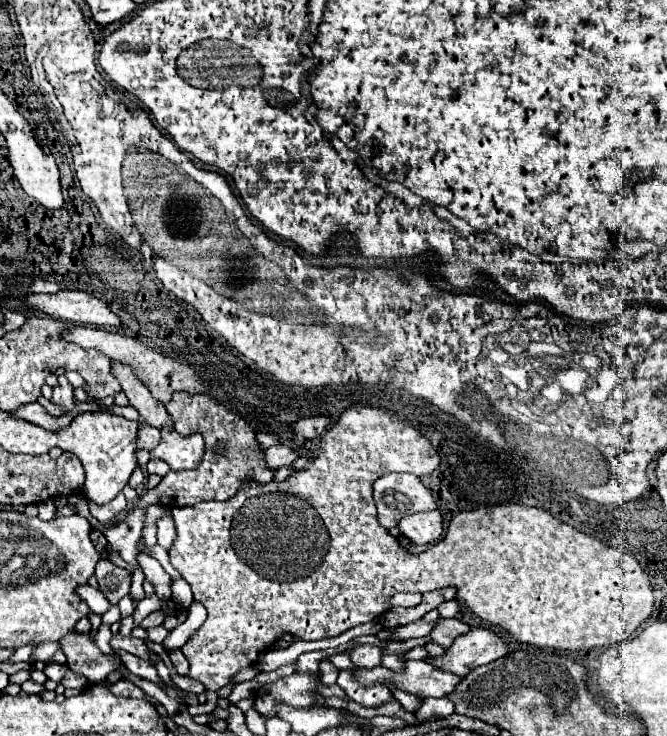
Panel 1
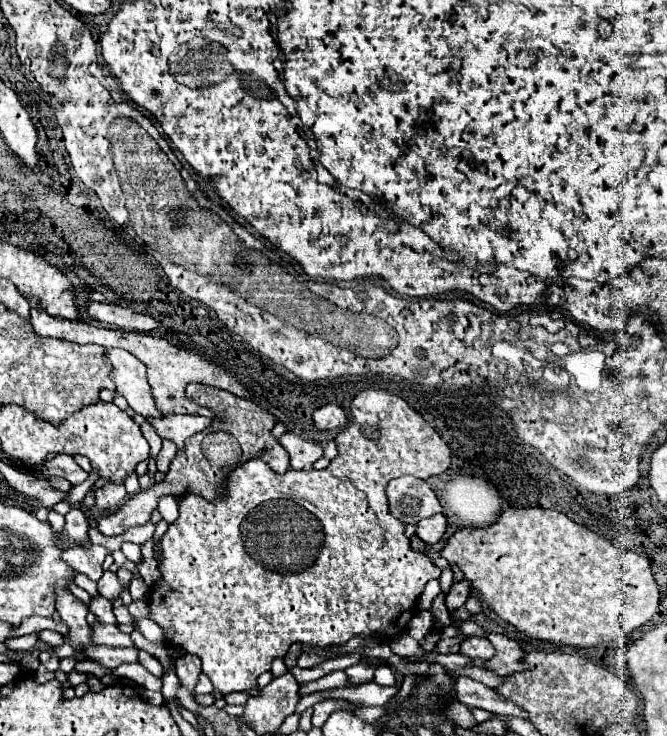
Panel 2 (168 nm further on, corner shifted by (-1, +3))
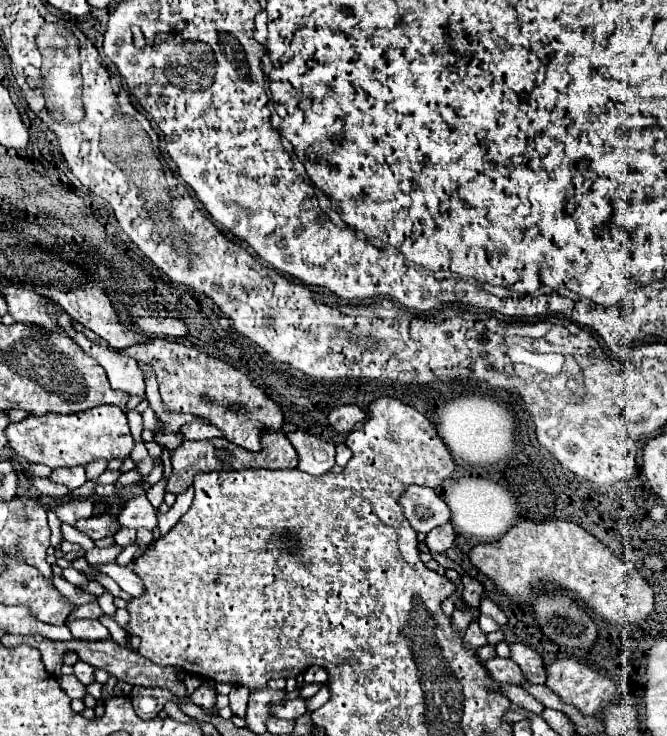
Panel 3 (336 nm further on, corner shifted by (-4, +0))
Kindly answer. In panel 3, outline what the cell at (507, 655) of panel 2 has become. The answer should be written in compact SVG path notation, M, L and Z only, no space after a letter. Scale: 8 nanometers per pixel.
M510 644L510 652L512 652L512 660L520 666L528 682L546 684L546 668L542 656L536 650L524 644Z

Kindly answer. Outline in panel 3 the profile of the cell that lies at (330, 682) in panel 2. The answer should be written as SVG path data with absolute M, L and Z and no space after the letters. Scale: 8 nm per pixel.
M294 698L294 700L286 700L286 702L276 702L276 704L270 706L270 712L276 718L296 720L298 716L302 716L306 712L306 700Z

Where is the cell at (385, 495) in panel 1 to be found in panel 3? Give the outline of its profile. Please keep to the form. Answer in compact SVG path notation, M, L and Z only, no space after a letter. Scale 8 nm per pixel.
M412 486L400 498L406 520L416 532L428 534L430 530L446 524L450 520L450 510L442 498L436 496L432 488Z

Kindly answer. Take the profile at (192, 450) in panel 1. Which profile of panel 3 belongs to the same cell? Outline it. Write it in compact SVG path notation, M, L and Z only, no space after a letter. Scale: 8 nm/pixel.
M194 418L192 422L184 424L180 432L184 434L186 440L212 440L212 438L222 438L224 436L218 428L214 428L204 418Z

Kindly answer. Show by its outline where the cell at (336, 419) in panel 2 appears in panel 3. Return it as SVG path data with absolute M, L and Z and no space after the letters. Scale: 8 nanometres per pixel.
M350 404L350 406L340 406L340 408L332 410L330 416L328 416L330 424L332 424L338 432L344 432L344 434L352 432L360 422L364 422L364 418L366 418L364 410L362 410L360 406L354 406L354 404Z

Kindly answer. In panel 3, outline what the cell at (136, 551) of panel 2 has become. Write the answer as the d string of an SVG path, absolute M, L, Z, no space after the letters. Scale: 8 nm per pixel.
M120 528L120 532L116 532L114 540L116 540L116 544L120 544L120 546L130 546L130 544L134 544L134 540L136 540L136 530L134 530L134 528Z

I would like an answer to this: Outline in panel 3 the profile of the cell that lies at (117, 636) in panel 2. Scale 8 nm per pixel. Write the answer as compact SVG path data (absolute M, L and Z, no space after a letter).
M70 620L66 622L74 638L84 640L106 640L110 638L110 632L98 622L98 620Z

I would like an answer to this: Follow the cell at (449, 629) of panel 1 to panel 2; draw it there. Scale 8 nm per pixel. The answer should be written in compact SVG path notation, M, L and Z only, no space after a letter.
M463 637L461 645L459 645L459 653L471 657L471 659L485 659L485 657L493 657L493 645L489 645L489 641L485 637Z

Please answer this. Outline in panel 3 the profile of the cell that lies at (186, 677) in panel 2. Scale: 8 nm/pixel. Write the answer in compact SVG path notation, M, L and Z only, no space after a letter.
M202 684L202 686L190 696L190 700L192 700L196 706L204 708L204 710L214 710L214 706L216 706L216 690Z

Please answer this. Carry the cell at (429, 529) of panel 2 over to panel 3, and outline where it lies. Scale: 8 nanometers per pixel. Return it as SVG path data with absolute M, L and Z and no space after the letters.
M450 522L432 530L426 536L426 546L430 548L430 552L446 552L452 546L452 542L454 542L454 528Z

